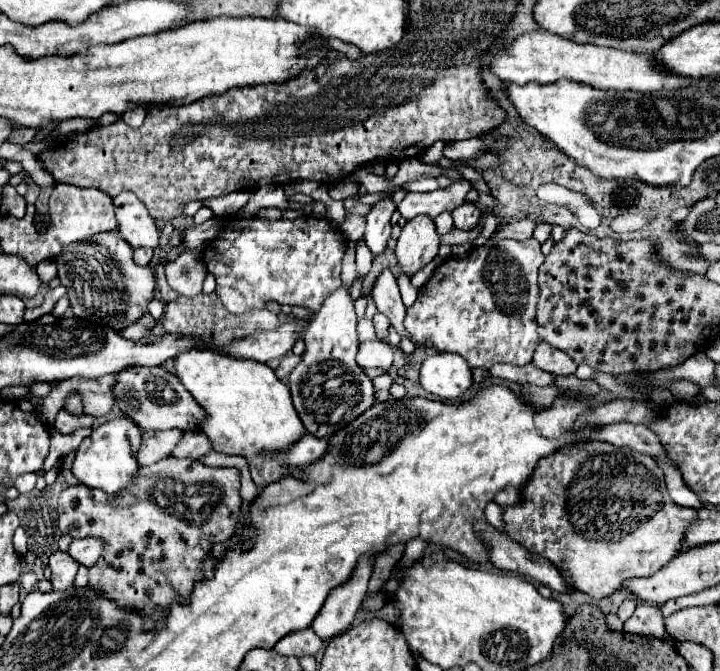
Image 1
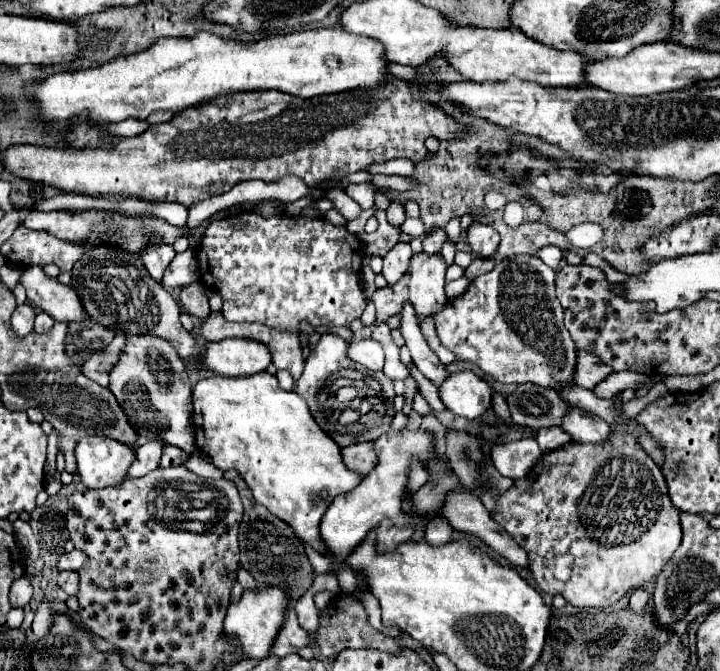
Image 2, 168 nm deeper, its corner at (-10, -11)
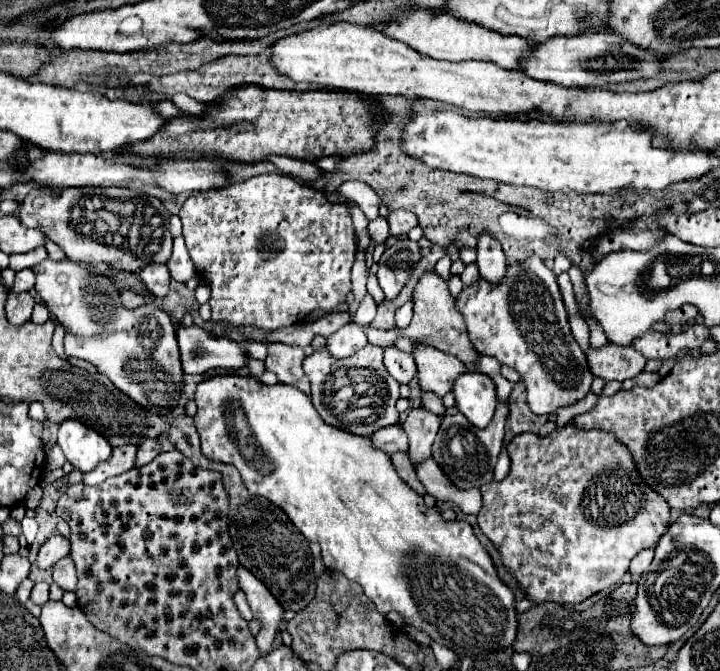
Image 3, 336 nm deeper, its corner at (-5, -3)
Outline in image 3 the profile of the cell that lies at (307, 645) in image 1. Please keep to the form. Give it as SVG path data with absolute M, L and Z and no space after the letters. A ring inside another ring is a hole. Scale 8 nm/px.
M245 567L237 569L237 577L239 577L239 587L247 595L247 603L253 611L253 617L261 623L261 631L255 637L259 653L267 655L275 643L275 637L281 631L281 625L285 623L285 619L283 619L285 609L269 593L269 589L253 573L249 573Z

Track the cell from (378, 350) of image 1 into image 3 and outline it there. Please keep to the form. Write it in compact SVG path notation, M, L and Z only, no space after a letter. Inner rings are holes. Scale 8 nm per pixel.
M347 323L337 333L333 333L331 337L327 337L327 345L325 347L331 351L333 357L343 359L343 357L355 355L367 343L369 341L367 341L367 335L363 333L363 329L357 327L357 325L353 325L353 323Z

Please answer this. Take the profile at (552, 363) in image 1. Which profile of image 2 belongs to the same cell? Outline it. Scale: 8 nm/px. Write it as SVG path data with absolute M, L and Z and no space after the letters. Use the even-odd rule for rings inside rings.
M578 351L578 365L576 365L576 383L580 387L592 389L600 381L604 381L608 375L612 375L614 369L606 367L596 355L590 355L590 351Z

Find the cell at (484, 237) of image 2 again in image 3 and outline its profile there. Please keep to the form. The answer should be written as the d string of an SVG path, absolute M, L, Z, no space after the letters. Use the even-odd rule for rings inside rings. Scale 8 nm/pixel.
M483 231L477 237L477 267L481 277L495 283L505 273L505 263L507 259L501 249L501 243L491 233Z

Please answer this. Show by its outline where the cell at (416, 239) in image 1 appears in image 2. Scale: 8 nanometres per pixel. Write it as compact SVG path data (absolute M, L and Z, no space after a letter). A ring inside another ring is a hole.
M414 255L410 261L410 303L414 305L418 321L434 317L446 307L444 293L446 265L440 255Z

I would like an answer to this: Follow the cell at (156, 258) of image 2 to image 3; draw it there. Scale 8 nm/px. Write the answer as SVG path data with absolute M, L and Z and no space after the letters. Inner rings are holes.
M149 263L145 265L141 271L139 271L143 283L147 283L147 289L157 297L157 299L163 299L169 291L169 271L167 271L167 265L165 263Z

